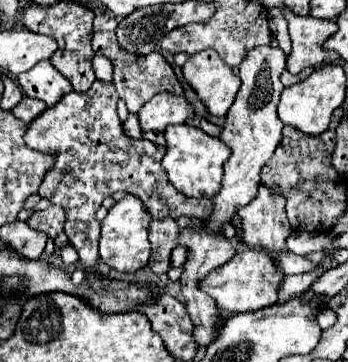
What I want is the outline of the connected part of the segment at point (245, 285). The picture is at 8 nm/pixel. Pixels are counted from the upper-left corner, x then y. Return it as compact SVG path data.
M243 250L227 264L209 272L199 282L199 288L203 288L203 292L207 292L223 312L241 314L241 312L255 312L263 306L275 304L277 302L277 288L279 288L279 282L283 280L283 276L285 276L283 270L279 266L275 268L275 264L271 264L271 258L267 256L267 252Z

